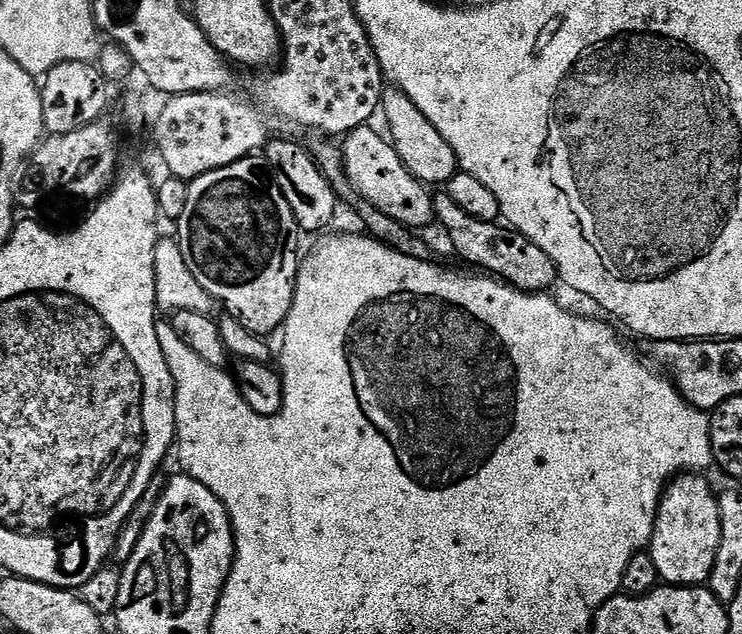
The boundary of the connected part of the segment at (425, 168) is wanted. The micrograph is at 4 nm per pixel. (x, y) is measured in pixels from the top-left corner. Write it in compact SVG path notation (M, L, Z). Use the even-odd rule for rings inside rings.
M385 87L380 107L382 117L384 116L385 122L388 123L389 133L387 132L387 135L390 137L392 145L396 147L398 158L402 158L406 170L410 170L412 177L425 186L447 185L448 180L458 171L456 155L450 142L446 142L446 138L442 138L442 134L438 134L438 130L430 122L430 118L426 118L426 114L422 114L422 110L418 110L418 106L414 106L414 102L410 102L410 98L401 88Z

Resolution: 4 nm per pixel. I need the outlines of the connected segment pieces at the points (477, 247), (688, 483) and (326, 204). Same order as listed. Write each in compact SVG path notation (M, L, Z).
M440 190L432 195L432 205L437 225L441 225L453 250L468 264L476 266L478 270L499 278L505 284L511 284L519 292L530 292L533 294L544 294L549 291L552 283L557 283L558 277L556 267L542 250L542 246L534 246L530 238L514 228L501 226L499 223L486 223L477 220L464 210L452 198L446 190Z
M681 474L665 487L664 497L656 511L650 551L654 566L658 566L661 581L668 586L704 586L714 570L714 558L718 558L718 546L722 542L722 518L717 489L708 485L704 474Z
M272 138L263 149L262 156L278 190L282 190L282 198L290 202L290 210L294 210L297 225L305 233L316 232L319 228L326 227L335 218L336 204L338 205L336 191L326 182L322 170L316 165L316 159L307 147L303 148L292 140Z

